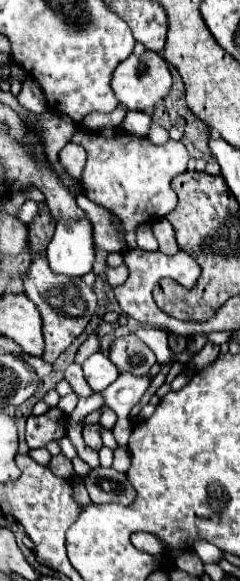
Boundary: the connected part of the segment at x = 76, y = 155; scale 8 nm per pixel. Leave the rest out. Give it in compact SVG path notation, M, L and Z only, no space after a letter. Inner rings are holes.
M69 142L61 152L59 152L59 158L61 158L61 164L67 168L69 176L79 184L81 180L81 170L85 166L85 150L83 146L75 144L75 142Z

